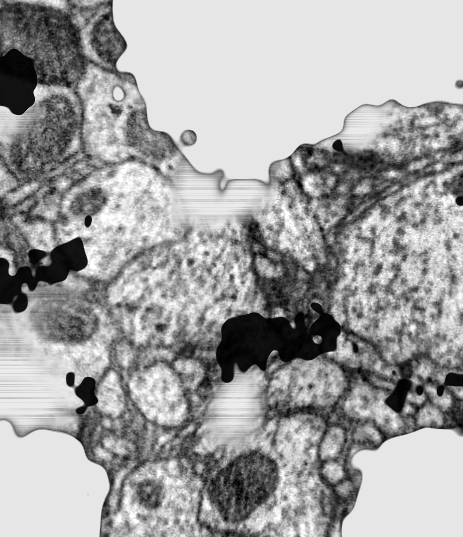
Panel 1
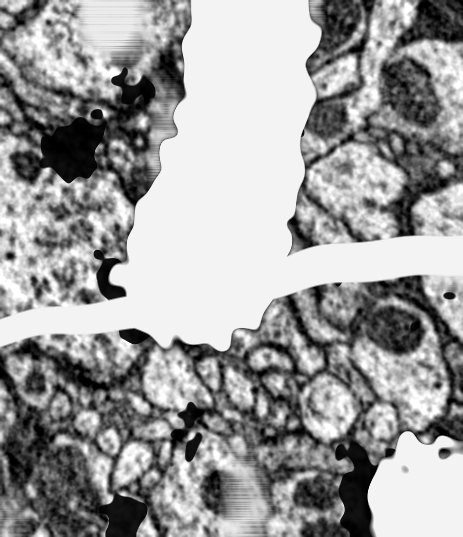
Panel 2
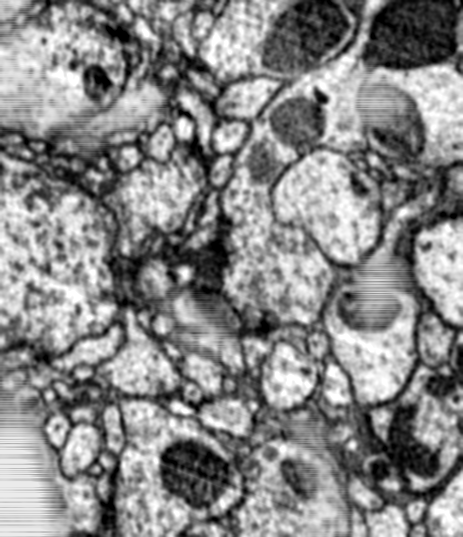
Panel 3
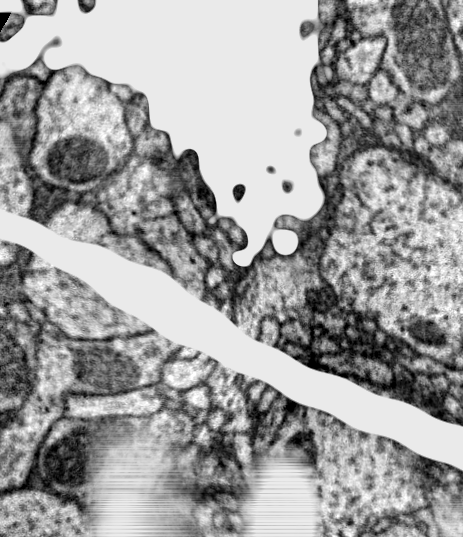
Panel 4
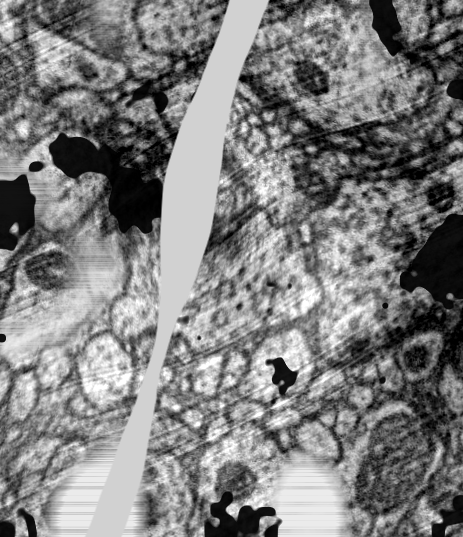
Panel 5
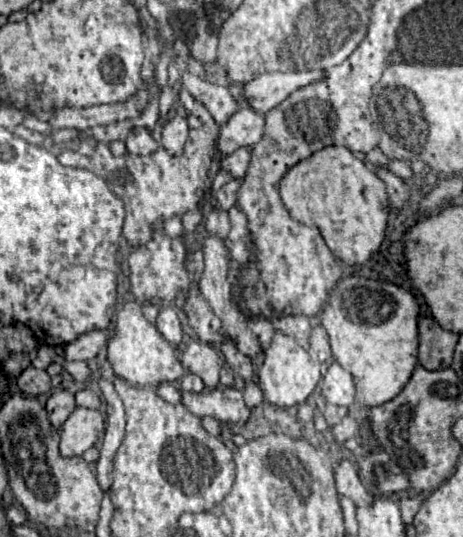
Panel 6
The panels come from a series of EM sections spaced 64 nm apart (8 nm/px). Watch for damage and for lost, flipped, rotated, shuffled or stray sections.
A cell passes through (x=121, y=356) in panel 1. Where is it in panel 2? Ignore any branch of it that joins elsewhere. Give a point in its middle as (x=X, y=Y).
(x=357, y=383)

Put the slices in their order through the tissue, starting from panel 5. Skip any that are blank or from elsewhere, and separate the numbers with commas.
5, 2, 4, 6, 3, 1

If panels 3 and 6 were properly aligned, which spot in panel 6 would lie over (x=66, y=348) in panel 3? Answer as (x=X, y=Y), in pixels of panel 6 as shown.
(x=69, y=334)

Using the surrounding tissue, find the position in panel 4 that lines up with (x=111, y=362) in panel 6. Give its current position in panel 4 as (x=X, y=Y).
(x=335, y=123)

